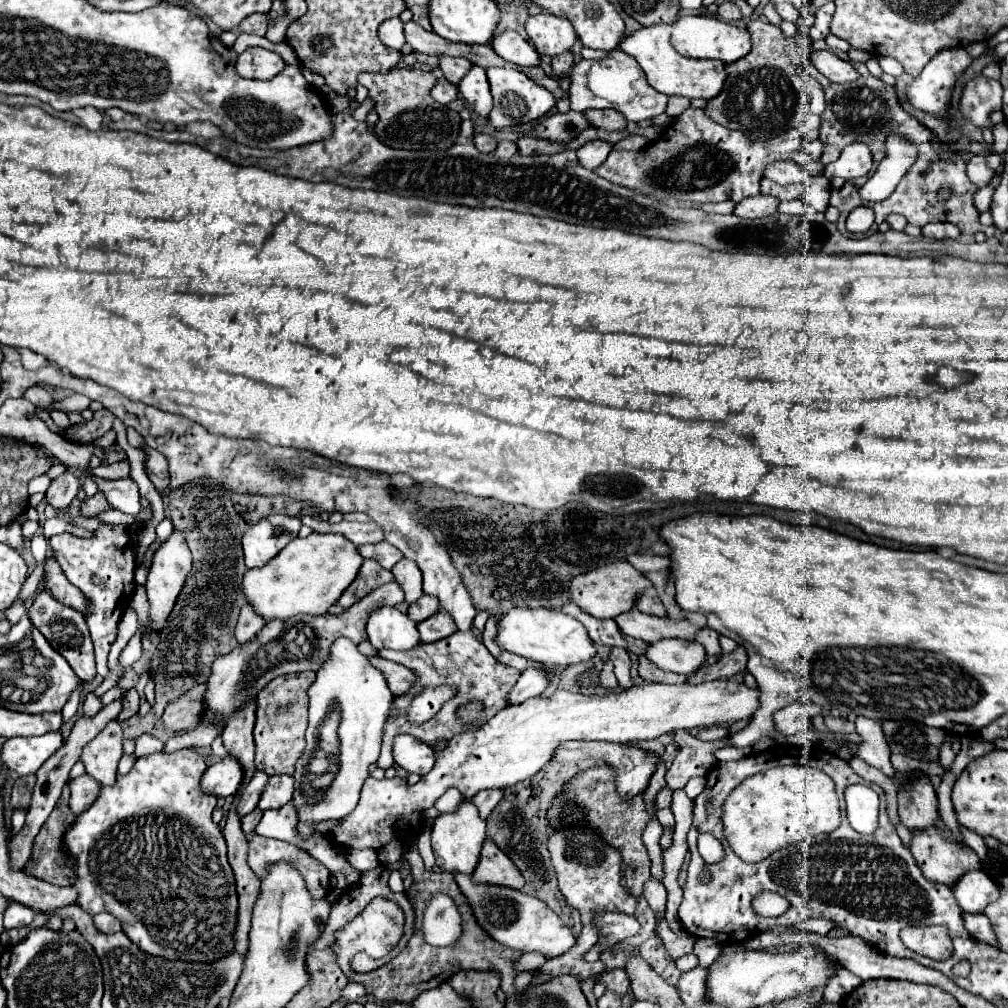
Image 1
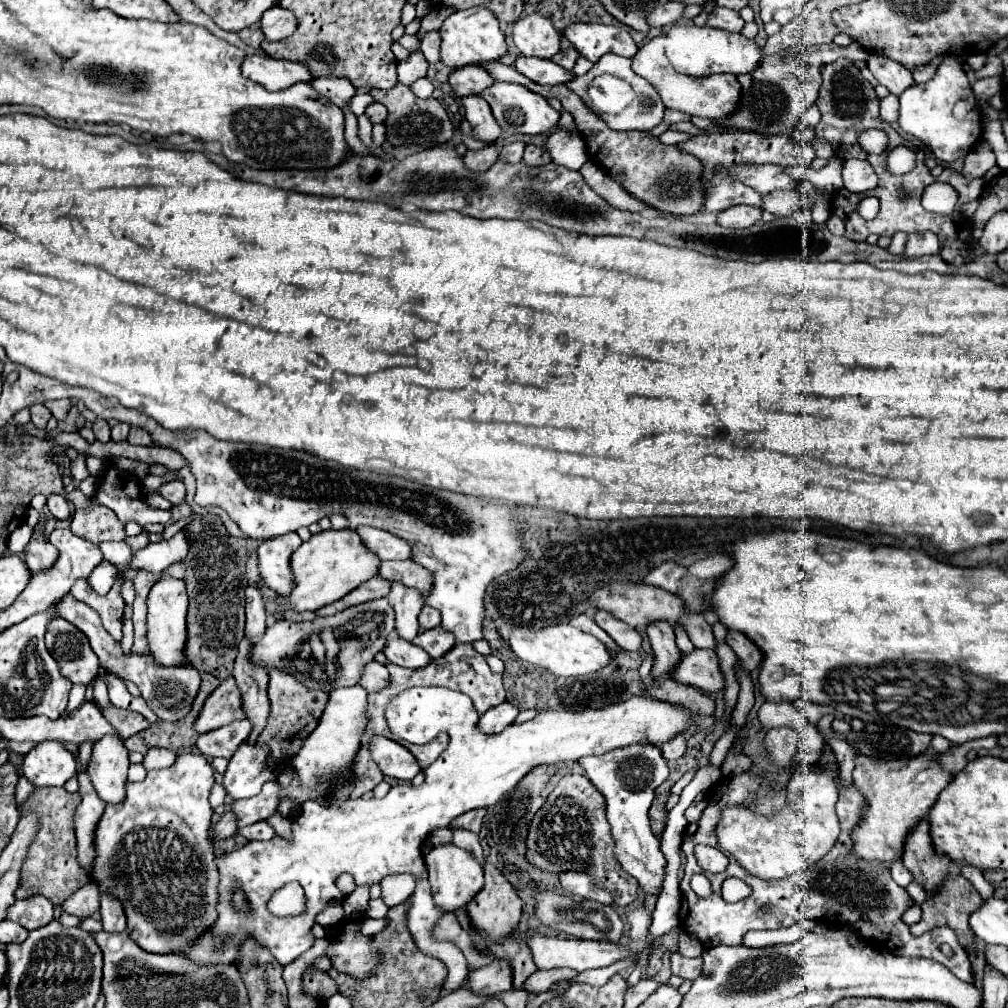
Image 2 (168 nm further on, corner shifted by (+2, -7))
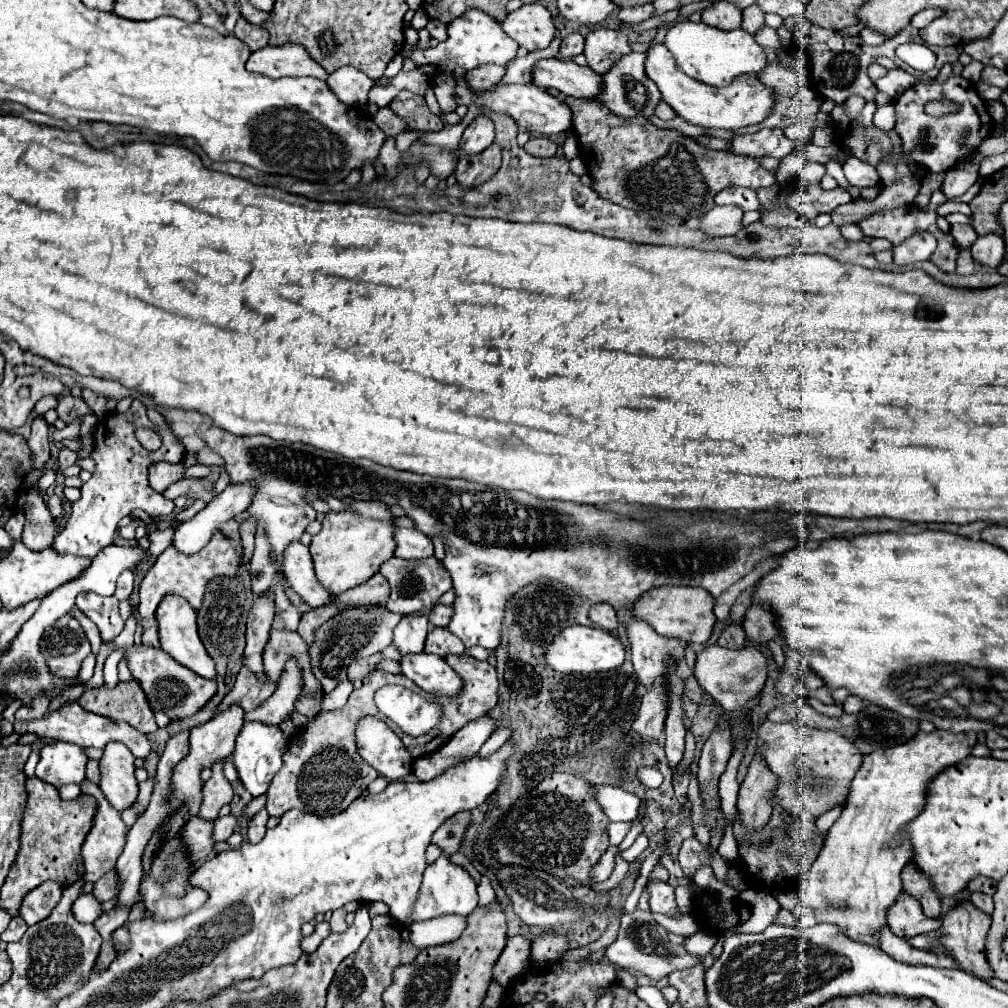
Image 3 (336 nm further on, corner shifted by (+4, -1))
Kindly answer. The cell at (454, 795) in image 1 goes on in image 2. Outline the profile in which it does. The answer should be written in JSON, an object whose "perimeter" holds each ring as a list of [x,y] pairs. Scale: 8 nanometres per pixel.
{"perimeter":[[[456,829],[454,831],[454,845],[462,847],[464,851],[470,851],[474,855],[474,859],[478,859],[478,863],[484,869],[484,855],[482,855],[482,847],[478,843],[478,835],[476,833],[470,833],[470,831],[464,831],[464,829]]]}

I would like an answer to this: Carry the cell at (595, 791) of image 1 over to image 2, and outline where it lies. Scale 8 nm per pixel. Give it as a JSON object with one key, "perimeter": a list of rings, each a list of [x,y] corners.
{"perimeter":[[[566,775],[560,779],[534,815],[526,847],[530,863],[550,875],[560,875],[562,871],[590,871],[590,875],[598,879],[598,887],[606,887],[606,891],[612,893],[616,905],[630,905],[638,897],[638,881],[626,875],[614,857],[614,839],[610,835],[602,793],[586,775]]]}

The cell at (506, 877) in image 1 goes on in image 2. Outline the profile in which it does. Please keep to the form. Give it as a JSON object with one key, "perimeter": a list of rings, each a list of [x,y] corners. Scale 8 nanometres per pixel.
{"perimeter":[[[486,863],[484,873],[486,873],[486,885],[470,901],[470,905],[466,907],[468,917],[472,919],[472,927],[476,931],[482,931],[482,933],[490,935],[490,939],[486,939],[486,937],[482,937],[478,933],[472,937],[472,947],[476,951],[488,951],[490,943],[502,943],[502,941],[506,941],[512,935],[512,931],[518,927],[520,913],[522,913],[522,899],[516,895],[514,887],[504,879],[504,875],[494,865],[490,865],[490,863]]]}

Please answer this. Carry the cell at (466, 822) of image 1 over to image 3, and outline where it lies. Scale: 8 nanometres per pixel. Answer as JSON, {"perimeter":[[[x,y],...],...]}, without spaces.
{"perimeter":[[[438,857],[434,863],[430,863],[424,871],[424,881],[418,893],[416,909],[412,911],[412,921],[422,921],[422,919],[432,919],[438,915],[446,913],[456,913],[456,915],[468,915],[472,909],[478,905],[478,893],[476,893],[476,881],[470,877],[466,869],[460,865],[454,865],[448,857]]]}

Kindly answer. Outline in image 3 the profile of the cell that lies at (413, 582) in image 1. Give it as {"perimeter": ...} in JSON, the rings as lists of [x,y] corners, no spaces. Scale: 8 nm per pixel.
{"perimeter":[[[402,615],[400,623],[394,627],[394,645],[400,655],[418,653],[424,649],[424,639],[428,635],[428,617],[426,615]]]}

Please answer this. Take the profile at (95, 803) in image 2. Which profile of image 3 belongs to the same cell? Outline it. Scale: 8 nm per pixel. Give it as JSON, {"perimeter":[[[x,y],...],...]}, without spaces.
{"perimeter":[[[84,779],[80,787],[82,787],[82,793],[92,795],[98,801],[98,807],[96,807],[96,813],[94,813],[94,819],[92,819],[92,829],[88,831],[88,835],[86,835],[86,839],[82,843],[82,849],[80,849],[80,855],[82,855],[82,861],[84,861],[84,869],[86,869],[84,879],[90,881],[90,883],[94,883],[102,875],[106,875],[108,871],[114,869],[116,857],[120,855],[120,849],[124,849],[124,837],[128,833],[128,827],[120,819],[120,813],[116,809],[112,809],[112,805],[100,793],[98,785],[94,785],[90,779]]]}

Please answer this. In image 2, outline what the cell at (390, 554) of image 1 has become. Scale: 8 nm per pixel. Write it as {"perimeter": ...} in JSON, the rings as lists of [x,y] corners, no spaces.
{"perimeter":[[[412,559],[382,561],[380,577],[388,579],[388,581],[398,581],[398,583],[412,587],[412,589],[418,589],[422,599],[426,599],[426,595],[430,593],[430,587],[432,587],[430,571],[426,571],[420,563],[414,563]]]}

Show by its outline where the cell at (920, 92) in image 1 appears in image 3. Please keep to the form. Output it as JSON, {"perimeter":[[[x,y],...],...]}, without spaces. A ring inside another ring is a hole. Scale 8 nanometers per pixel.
{"perimeter":[[[950,75],[946,81],[916,83],[910,89],[906,89],[900,97],[894,99],[894,107],[896,107],[896,131],[902,137],[904,153],[910,157],[912,163],[926,165],[930,171],[942,171],[942,169],[954,167],[962,155],[964,145],[972,147],[974,151],[976,145],[980,145],[980,141],[992,129],[992,127],[982,129],[984,123],[980,119],[978,107],[982,109],[984,103],[976,95],[974,83],[958,75]],[[936,99],[950,99],[958,111],[942,115],[942,117],[926,115],[924,105]]]}

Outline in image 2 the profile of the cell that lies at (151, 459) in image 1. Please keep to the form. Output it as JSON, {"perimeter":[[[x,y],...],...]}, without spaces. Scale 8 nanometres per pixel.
{"perimeter":[[[172,481],[172,483],[166,483],[160,493],[172,503],[172,505],[180,505],[184,503],[186,499],[186,485],[182,481]]]}

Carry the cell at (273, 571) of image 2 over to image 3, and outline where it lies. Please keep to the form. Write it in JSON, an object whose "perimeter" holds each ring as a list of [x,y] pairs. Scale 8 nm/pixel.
{"perimeter":[[[300,541],[288,543],[284,549],[284,559],[282,559],[282,575],[290,583],[292,591],[300,595],[304,603],[310,607],[320,607],[332,601],[336,595],[328,593],[314,577],[312,573],[312,559],[308,553],[308,547],[302,545]]]}

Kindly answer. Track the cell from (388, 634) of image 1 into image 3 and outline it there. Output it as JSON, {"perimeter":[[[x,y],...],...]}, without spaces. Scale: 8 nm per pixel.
{"perimeter":[[[408,653],[400,659],[402,673],[418,683],[424,691],[434,695],[456,695],[460,691],[460,677],[446,665],[442,657],[432,653]]]}

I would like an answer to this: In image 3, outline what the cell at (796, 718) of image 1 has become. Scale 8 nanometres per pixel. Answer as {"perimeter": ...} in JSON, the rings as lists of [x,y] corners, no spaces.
{"perimeter":[[[758,749],[738,791],[738,811],[748,829],[758,829],[768,823],[776,789],[778,777],[766,765],[764,751]]]}

